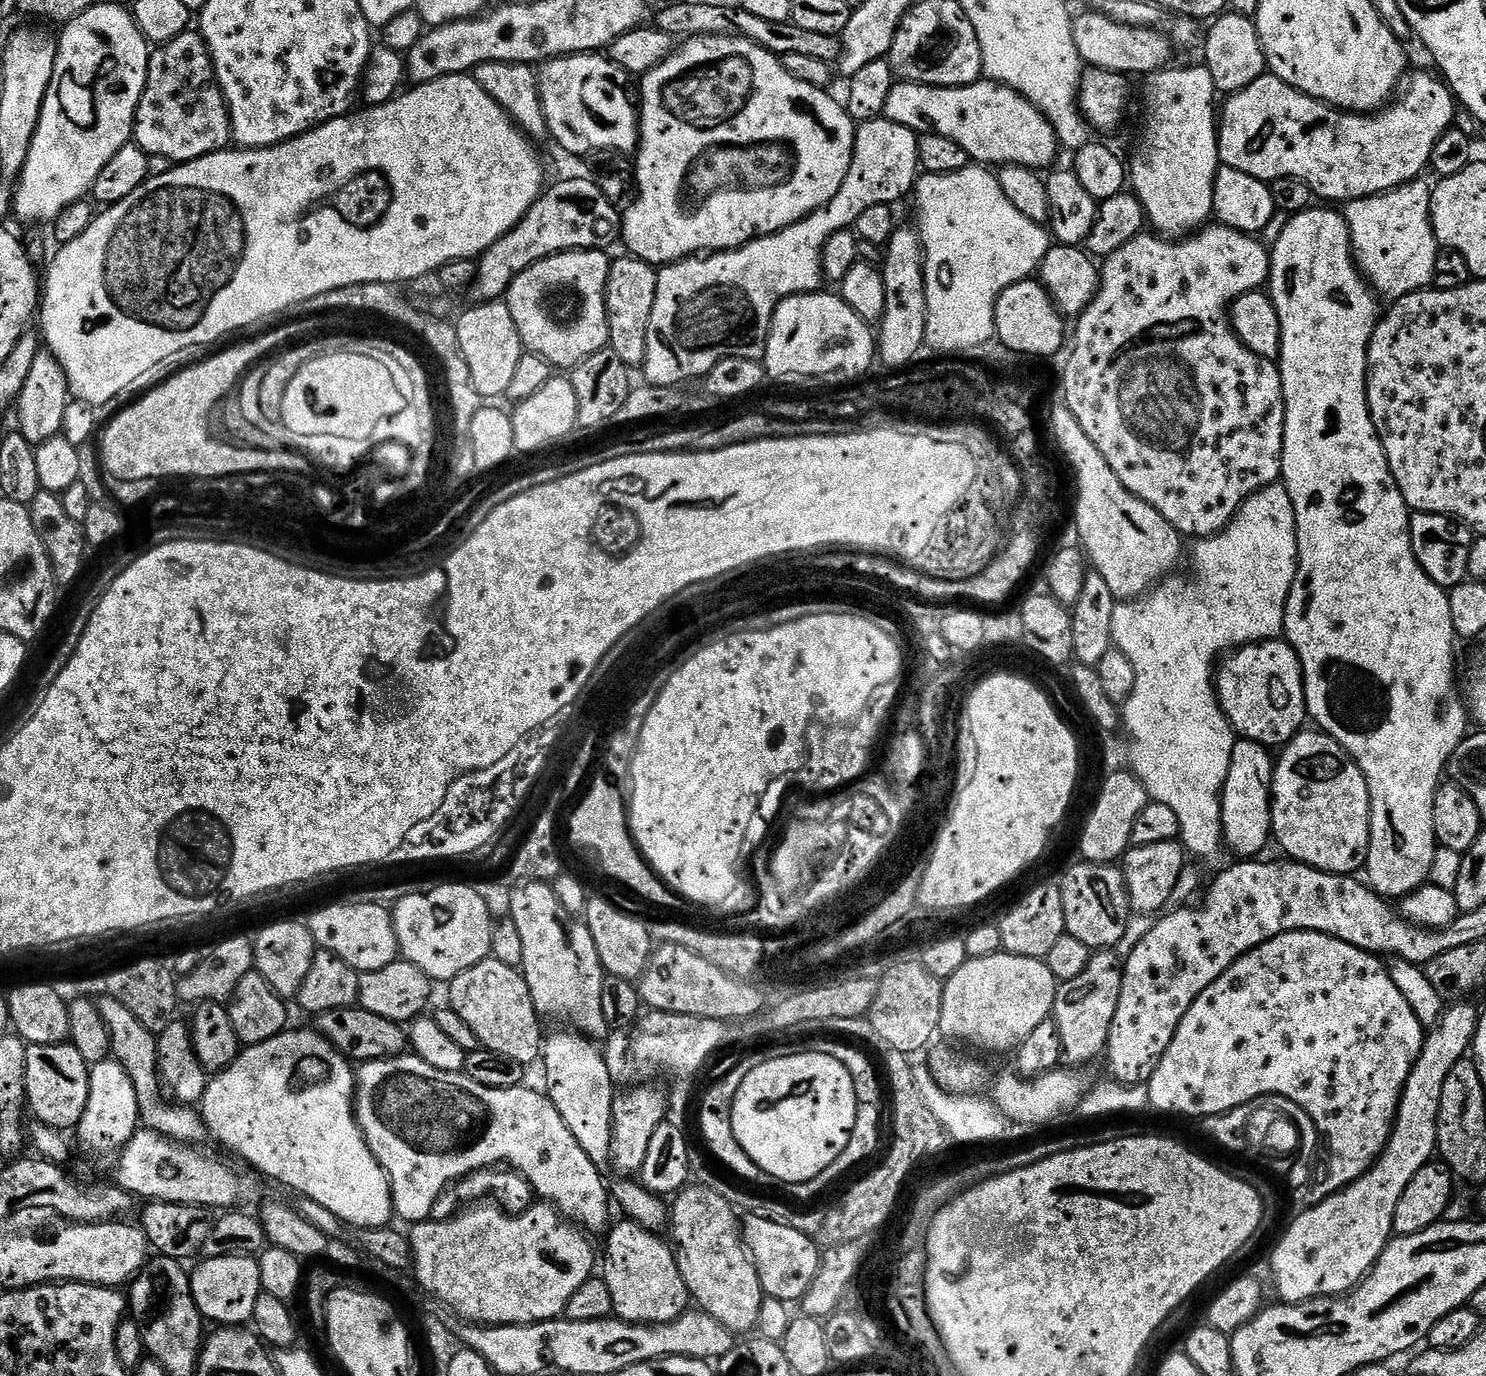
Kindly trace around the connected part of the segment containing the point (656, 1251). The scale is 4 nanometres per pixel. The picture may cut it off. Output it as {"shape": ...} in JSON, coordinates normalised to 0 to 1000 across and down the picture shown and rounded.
{"shape":[[[420,885],[418,887],[418,890],[413,889],[408,896],[409,905],[406,907],[406,924],[405,924],[405,930],[408,932],[408,935],[410,935],[414,959],[420,959],[422,962],[437,964],[454,961],[464,951],[463,935],[459,929],[459,923],[456,923],[455,919],[454,909],[449,900],[443,901],[445,899],[442,896],[435,895],[432,890],[428,890],[426,887]]]}

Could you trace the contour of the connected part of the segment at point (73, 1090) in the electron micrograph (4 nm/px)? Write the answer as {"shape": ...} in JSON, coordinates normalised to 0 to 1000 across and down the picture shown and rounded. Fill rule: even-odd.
{"shape":[[[47,757],[42,759],[22,759],[17,766],[18,805],[26,816],[42,823],[53,819],[60,800],[61,775]]]}

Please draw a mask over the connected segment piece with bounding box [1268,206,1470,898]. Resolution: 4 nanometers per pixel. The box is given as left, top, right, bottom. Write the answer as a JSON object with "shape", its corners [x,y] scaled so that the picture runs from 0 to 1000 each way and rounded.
{"shape":[[[884,150],[879,152],[878,154],[873,154],[866,158],[867,164],[862,167],[859,172],[859,178],[855,178],[855,188],[856,193],[853,197],[853,206],[855,207],[855,214],[857,219],[857,225],[860,225],[860,231],[863,237],[863,254],[860,267],[861,268],[861,274],[863,275],[863,283],[864,284],[864,326],[863,327],[863,333],[861,334],[861,342],[863,344],[863,351],[864,355],[868,359],[868,365],[871,365],[871,374],[872,374],[872,393],[873,394],[873,407],[872,408],[872,419],[869,424],[869,428],[867,432],[867,440],[864,441],[864,462],[867,468],[872,474],[875,483],[878,485],[878,507],[879,507],[879,517],[881,521],[886,523],[885,528],[889,532],[893,532],[894,534],[898,536],[904,544],[910,549],[910,552],[918,560],[919,565],[919,571],[922,577],[922,583],[923,584],[923,608],[922,609],[922,615],[921,616],[921,627],[919,629],[920,642],[922,643],[924,648],[927,648],[928,651],[932,653],[944,653],[950,649],[952,645],[958,645],[961,637],[964,634],[964,627],[966,625],[966,619],[968,620],[968,614],[966,607],[965,606],[965,580],[966,579],[966,573],[970,569],[970,565],[973,561],[973,556],[975,551],[978,548],[978,545],[981,545],[981,542],[985,539],[986,535],[989,534],[989,519],[989,517],[983,512],[983,506],[980,504],[980,468],[981,469],[981,463],[978,458],[978,451],[976,449],[976,438],[972,428],[968,427],[964,421],[960,417],[960,414],[957,414],[957,411],[954,408],[954,406],[952,403],[952,397],[949,391],[949,370],[946,364],[943,362],[943,356],[941,356],[941,350],[938,350],[938,347],[934,341],[933,336],[933,330],[930,327],[930,321],[926,315],[926,310],[923,306],[923,302],[921,297],[921,250],[923,248],[923,243],[926,239],[927,232],[927,226],[926,227],[926,220],[927,216],[923,211],[920,203],[918,203],[916,197],[913,193],[913,188],[910,185],[910,171],[907,166],[907,163],[905,161],[904,156],[901,153],[899,154],[896,150]]]}

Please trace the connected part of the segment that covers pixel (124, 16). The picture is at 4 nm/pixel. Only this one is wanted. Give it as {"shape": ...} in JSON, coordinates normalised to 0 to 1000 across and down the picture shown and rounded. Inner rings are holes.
{"shape":[[[65,1],[49,15],[45,15],[42,20],[43,24],[39,26],[36,57],[30,69],[20,112],[9,137],[9,157],[22,163],[19,164],[27,164],[29,160],[38,161],[44,150],[57,145],[61,140],[71,118],[74,118],[74,115],[77,115],[77,112],[79,112],[79,109],[90,101],[89,92],[92,91],[93,74],[98,63],[101,33],[93,22],[87,7]]]}

